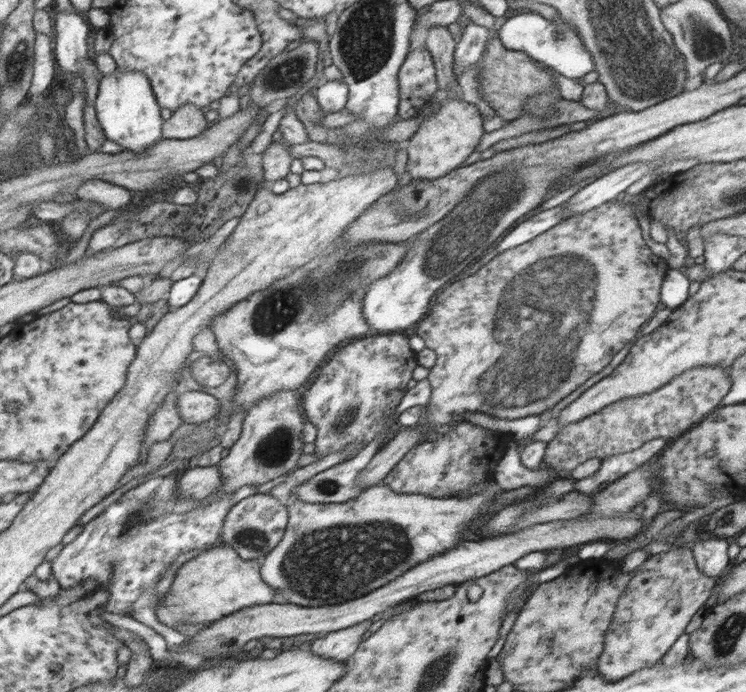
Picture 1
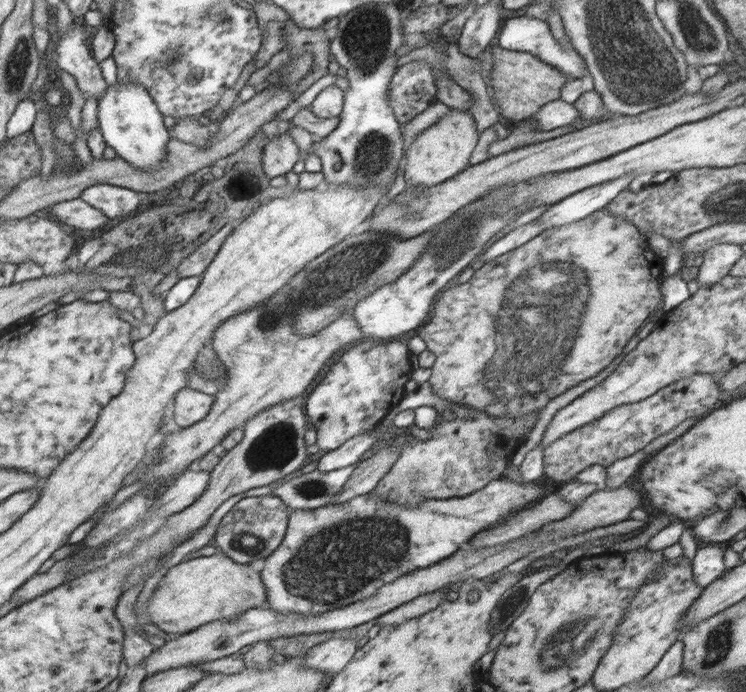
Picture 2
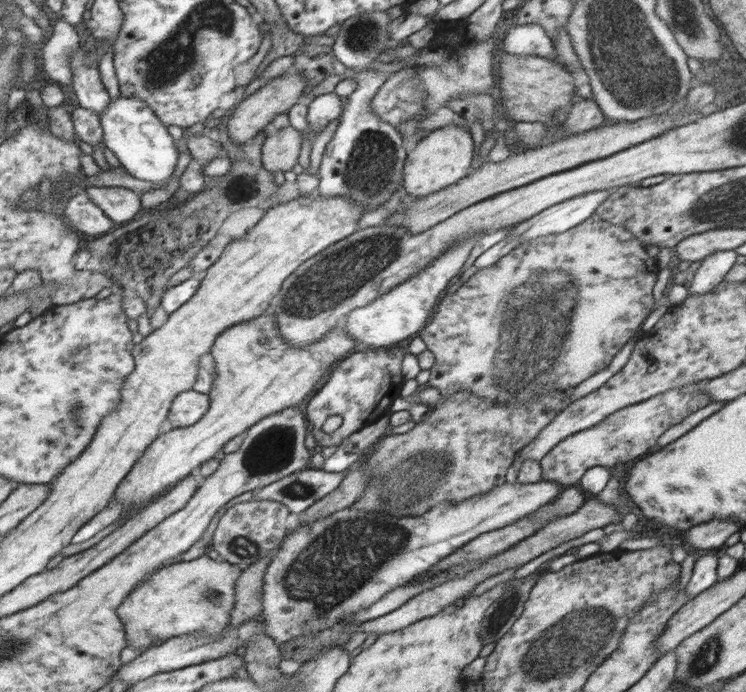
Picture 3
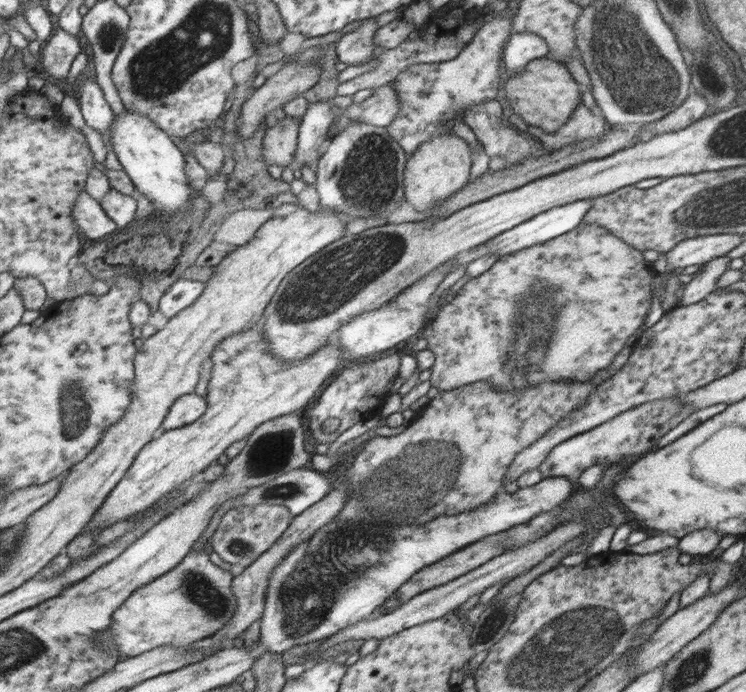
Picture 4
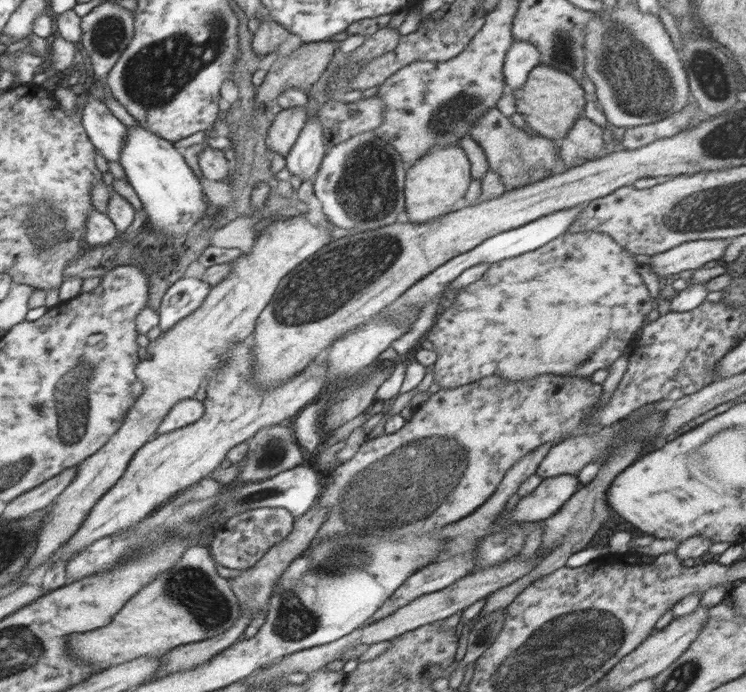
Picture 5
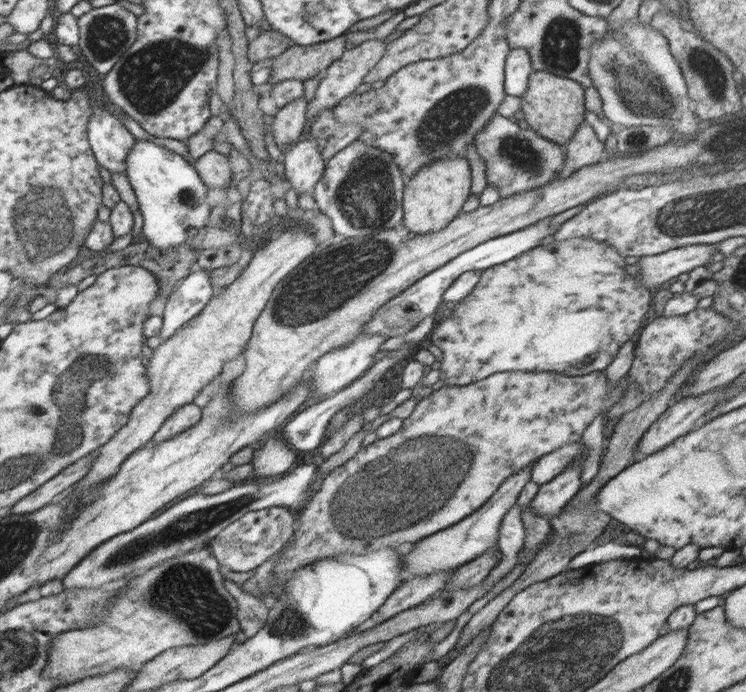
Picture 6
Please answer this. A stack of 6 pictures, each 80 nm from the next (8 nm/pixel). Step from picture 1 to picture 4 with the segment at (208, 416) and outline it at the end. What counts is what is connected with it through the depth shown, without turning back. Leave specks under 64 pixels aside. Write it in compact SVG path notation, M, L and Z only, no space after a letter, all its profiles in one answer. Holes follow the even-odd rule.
M192 392L181 396L177 403L173 405L169 417L165 420L165 429L170 431L178 429L196 422L206 412L208 406L206 398Z

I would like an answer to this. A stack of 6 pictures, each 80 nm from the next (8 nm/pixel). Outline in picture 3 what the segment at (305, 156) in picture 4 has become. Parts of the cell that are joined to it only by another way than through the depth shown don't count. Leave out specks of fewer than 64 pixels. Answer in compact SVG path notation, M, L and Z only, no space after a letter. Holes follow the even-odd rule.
M336 92L319 95L313 101L308 102L308 105L307 123L311 129L302 132L302 135L303 138L313 141L329 122L341 115L343 107L340 96Z

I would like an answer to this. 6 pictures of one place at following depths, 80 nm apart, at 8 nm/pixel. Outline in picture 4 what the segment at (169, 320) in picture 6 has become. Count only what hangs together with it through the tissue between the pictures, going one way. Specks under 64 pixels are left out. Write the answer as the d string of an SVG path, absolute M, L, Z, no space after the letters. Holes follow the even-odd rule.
M180 277L171 284L159 300L159 310L169 321L180 311L196 302L205 289L205 283Z

